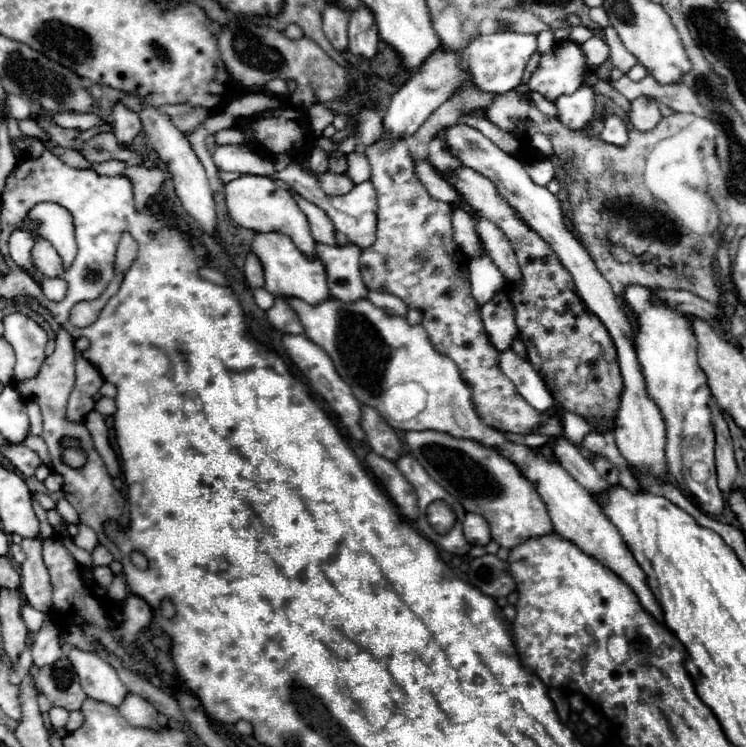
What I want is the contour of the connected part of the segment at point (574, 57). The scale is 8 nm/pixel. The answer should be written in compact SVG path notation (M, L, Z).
M564 40L556 44L552 54L540 58L540 68L532 74L528 88L554 102L562 94L576 92L582 86L580 78L586 70L588 66L580 46Z

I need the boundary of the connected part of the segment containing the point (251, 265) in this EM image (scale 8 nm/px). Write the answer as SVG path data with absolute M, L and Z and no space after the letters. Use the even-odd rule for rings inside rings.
M250 252L246 256L244 274L246 274L246 280L250 286L264 286L264 270L262 270L262 264L254 252Z

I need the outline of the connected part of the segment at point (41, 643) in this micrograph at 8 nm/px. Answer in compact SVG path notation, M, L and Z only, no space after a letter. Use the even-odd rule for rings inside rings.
M50 622L34 636L34 642L32 642L34 664L36 666L54 664L62 656L64 656L64 652L62 652L60 642L58 642L58 628Z

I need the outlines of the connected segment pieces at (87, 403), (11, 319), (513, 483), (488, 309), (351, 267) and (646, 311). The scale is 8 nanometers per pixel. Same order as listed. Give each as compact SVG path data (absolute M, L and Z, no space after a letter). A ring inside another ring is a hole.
M86 338L76 340L76 384L68 400L66 418L70 422L80 422L86 418L86 414L94 408L94 396L98 394L100 386L104 384L98 370L82 358L82 350L86 350L90 342Z
M8 314L4 320L4 338L14 348L16 368L14 378L18 382L38 376L44 362L44 348L48 342L46 332L24 314Z
M434 430L406 432L404 440L412 456L424 466L430 478L434 478L442 488L446 488L448 494L464 504L466 512L474 512L486 518L492 540L496 544L504 548L514 548L526 538L554 532L546 506L536 494L534 486L510 460L500 456L496 450L484 448L474 440L452 438L450 434Z
M498 292L490 302L480 308L480 316L484 328L490 336L490 342L498 350L510 348L512 340L518 336L518 328L514 322L514 308L506 296L506 292Z
M316 244L316 254L322 258L328 274L330 296L342 302L354 302L366 298L366 286L360 276L360 248L356 244L328 246Z
M630 284L624 290L626 302L638 314L638 334L636 334L636 354L646 378L648 396L658 404L668 432L666 442L666 462L668 472L678 482L680 488L688 490L692 500L706 514L720 514L724 508L724 496L716 486L716 464L714 464L714 426L710 416L710 388L706 376L696 362L696 338L688 328L686 316L664 308L662 304L650 304L650 288ZM700 460L710 468L710 478L700 484L690 476L690 466Z

